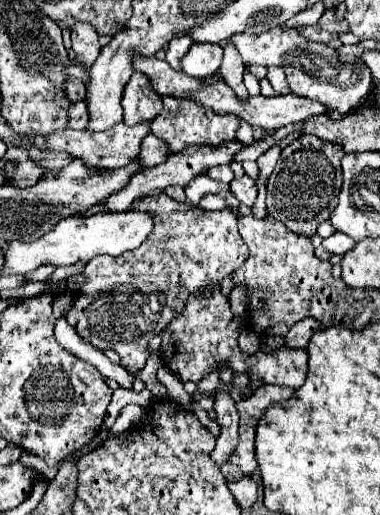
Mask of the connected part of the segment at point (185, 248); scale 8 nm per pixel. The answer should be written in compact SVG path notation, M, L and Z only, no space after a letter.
M161 192L157 196L143 196L135 200L135 204L131 204L131 210L151 214L151 218L155 220L151 236L147 236L147 240L137 248L137 252L129 252L123 256L97 256L89 260L83 270L85 286L77 294L65 318L85 342L93 344L97 350L115 350L121 356L121 366L137 374L149 358L149 340L159 334L169 324L169 320L183 310L187 296L191 292L209 294L209 282L221 282L227 274L233 274L235 268L239 268L247 260L249 250L239 236L237 216L231 212L231 208L209 212L199 206L175 202L171 196Z

